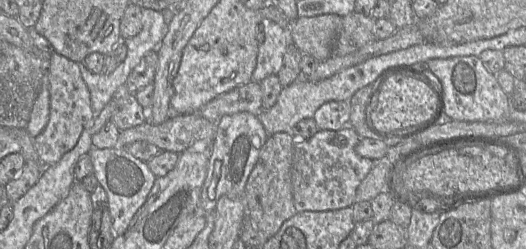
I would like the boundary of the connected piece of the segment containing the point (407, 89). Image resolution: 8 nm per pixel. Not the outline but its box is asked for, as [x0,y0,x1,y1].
[371,74,439,132]

